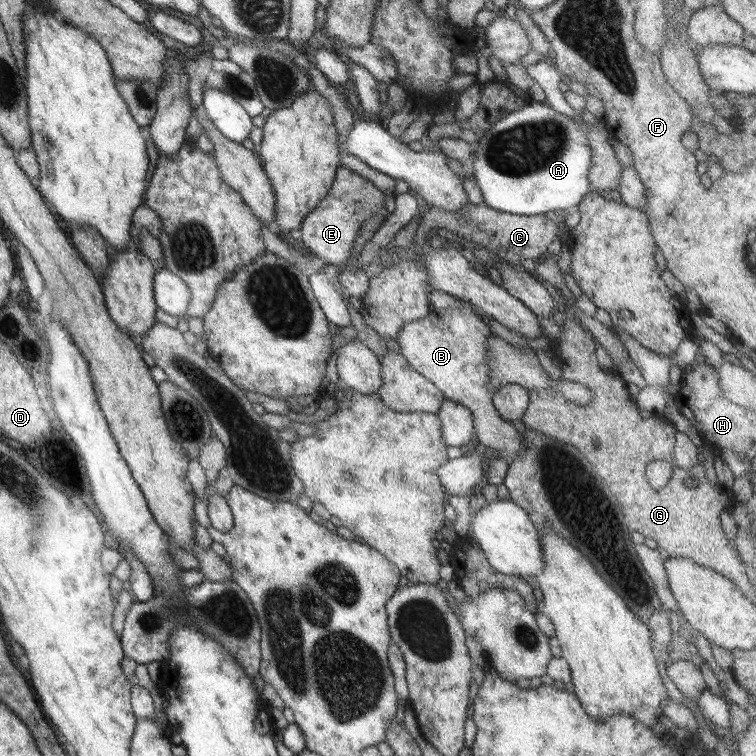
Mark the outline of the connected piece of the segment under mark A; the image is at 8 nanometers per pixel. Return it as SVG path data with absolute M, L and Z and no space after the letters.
M531 101L520 110L509 112L497 119L481 139L473 144L473 155L468 169L481 192L485 206L517 216L544 215L549 211L563 211L578 206L583 195L591 191L587 173L591 165L591 148L585 132L573 122L573 118L554 112L547 104Z

